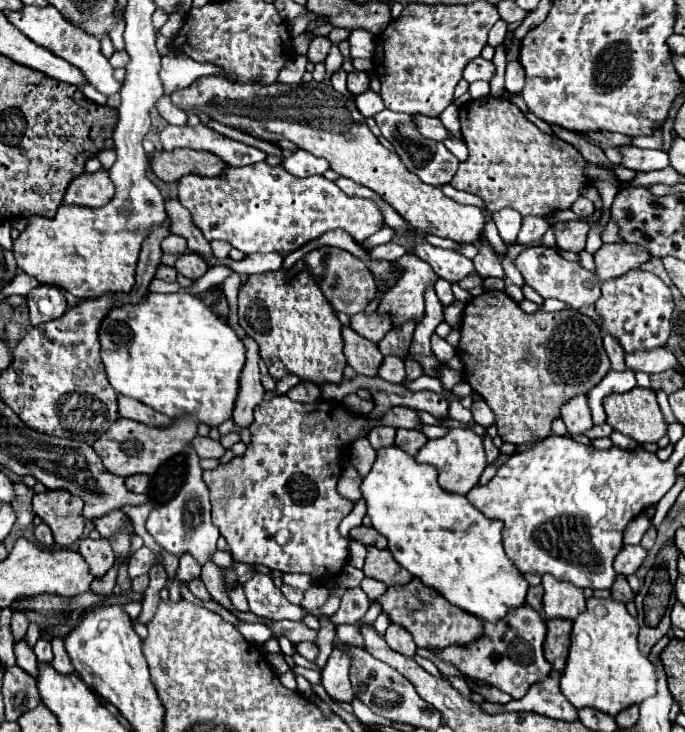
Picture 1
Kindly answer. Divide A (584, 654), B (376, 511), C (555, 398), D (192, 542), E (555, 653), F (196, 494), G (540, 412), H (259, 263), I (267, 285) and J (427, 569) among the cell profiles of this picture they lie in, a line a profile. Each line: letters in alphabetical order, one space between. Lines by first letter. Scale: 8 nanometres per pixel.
A
B J
C G
D F
E
H
I

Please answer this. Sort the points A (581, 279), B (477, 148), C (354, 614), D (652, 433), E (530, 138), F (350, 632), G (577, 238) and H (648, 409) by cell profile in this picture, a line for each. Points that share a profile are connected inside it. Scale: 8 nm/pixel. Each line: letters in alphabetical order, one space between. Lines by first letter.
A
B E
C
D H
F
G

